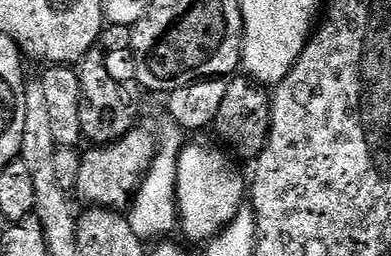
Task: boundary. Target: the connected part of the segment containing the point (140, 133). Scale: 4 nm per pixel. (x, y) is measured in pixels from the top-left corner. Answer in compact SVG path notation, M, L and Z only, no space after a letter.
M139 126L116 142L91 147L91 152L82 156L76 196L87 200L85 203L90 206L125 209L154 160L158 142L157 135L153 136L145 126Z

